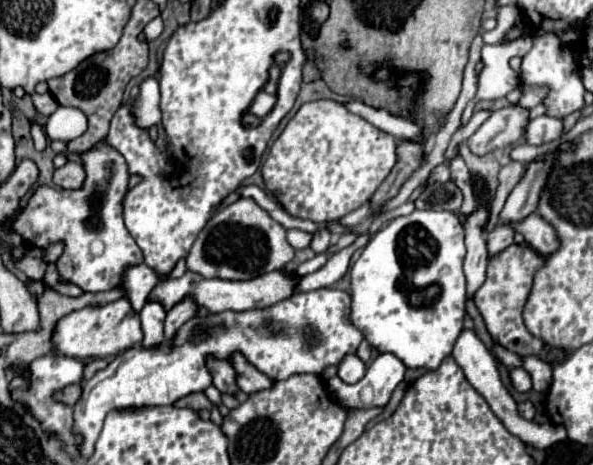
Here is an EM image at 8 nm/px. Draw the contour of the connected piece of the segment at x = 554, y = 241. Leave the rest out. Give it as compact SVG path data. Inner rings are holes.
M533 213L531 217L527 217L525 221L513 225L515 231L525 235L525 243L529 247L533 247L537 253L541 253L543 257L553 255L559 249L559 235L557 231L543 221L543 217L539 217L537 213Z

